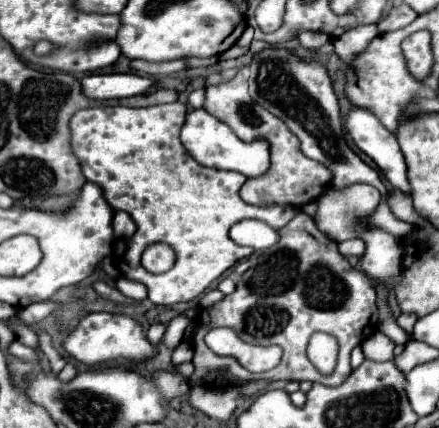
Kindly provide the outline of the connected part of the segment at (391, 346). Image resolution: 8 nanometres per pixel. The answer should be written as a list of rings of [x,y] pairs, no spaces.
[[[373,332],[369,338],[363,340],[361,344],[363,354],[375,362],[381,360],[393,360],[393,350],[395,350],[395,342],[391,338],[387,338],[381,332]]]

